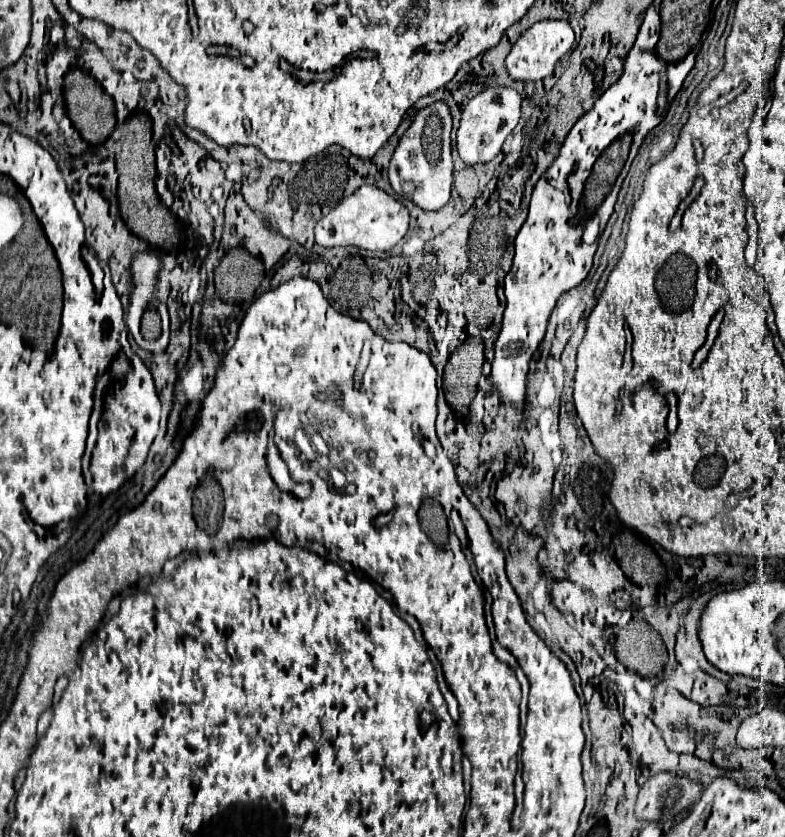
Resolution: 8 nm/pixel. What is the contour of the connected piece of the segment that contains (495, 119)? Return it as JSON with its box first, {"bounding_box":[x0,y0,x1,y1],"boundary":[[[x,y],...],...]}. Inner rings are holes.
{"bounding_box":[458,87,520,165],"boundary":[[[490,87],[482,93],[478,93],[462,111],[462,119],[460,119],[460,127],[458,127],[458,153],[462,157],[462,161],[466,165],[478,165],[478,163],[488,163],[492,161],[506,137],[512,133],[512,129],[516,127],[518,119],[520,119],[520,93],[514,89],[506,89],[506,87]]]}

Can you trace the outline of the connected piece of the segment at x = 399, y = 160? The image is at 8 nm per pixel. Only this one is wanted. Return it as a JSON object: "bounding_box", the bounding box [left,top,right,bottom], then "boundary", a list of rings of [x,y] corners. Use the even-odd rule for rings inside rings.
{"bounding_box":[388,101,452,211],"boundary":[[[436,101],[420,109],[414,115],[412,125],[402,135],[388,167],[392,189],[400,197],[410,199],[424,211],[436,211],[444,207],[450,199],[450,187],[452,187],[450,131],[452,131],[452,115],[446,101]]]}

